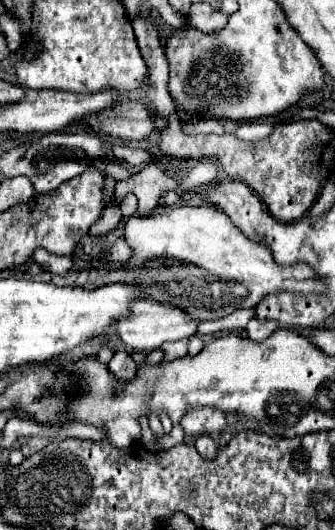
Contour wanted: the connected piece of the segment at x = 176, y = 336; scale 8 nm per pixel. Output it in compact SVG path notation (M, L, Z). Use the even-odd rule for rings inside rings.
M139 299L133 303L131 319L117 323L115 331L127 347L133 347L135 351L149 353L151 349L159 349L167 341L179 341L179 339L187 339L187 337L195 335L199 323L201 321L193 319L189 313L185 313L183 309L179 309L175 305L163 305L155 299Z

